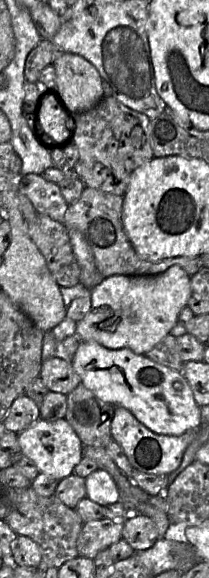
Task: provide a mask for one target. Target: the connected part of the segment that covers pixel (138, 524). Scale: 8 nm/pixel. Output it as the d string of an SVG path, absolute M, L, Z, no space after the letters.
M134 514L124 520L122 539L137 552L151 548L159 538L157 528L149 517Z

